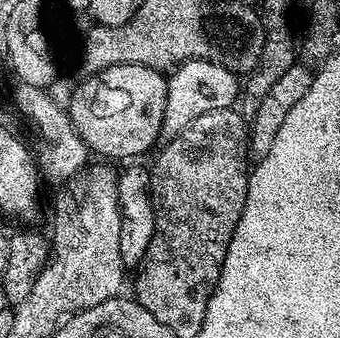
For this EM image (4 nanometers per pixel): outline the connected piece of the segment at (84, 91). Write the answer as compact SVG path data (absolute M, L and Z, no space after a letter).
M114 65L113 68L107 68L103 72L97 74L88 75L84 77L83 82L74 90L69 104L67 103L67 111L70 116L71 123L74 126L74 130L81 136L83 143L87 148L95 155L95 153L101 156L107 156L109 160L115 160L111 158L127 158L123 160L131 160L133 156L137 156L147 151L155 142L160 139L163 126L164 110L165 110L165 96L168 95L167 78L166 75L153 68L149 68L147 65Z

